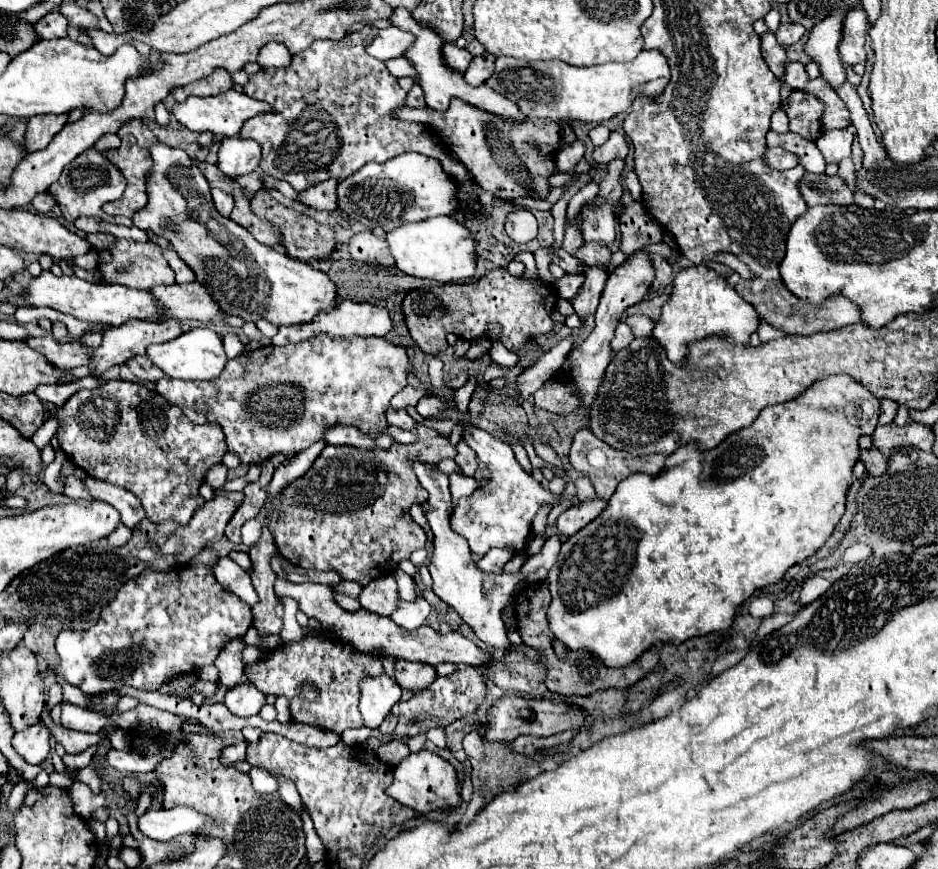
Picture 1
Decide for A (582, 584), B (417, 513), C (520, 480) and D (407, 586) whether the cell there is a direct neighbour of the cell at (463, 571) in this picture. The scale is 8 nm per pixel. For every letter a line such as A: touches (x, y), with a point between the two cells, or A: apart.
A: touches (556, 560)
B: touches (429, 527)
C: touches (460, 534)
D: apart

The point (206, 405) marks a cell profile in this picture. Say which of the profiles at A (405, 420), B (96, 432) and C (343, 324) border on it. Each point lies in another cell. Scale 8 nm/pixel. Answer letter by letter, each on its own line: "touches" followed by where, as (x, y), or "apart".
A: touches (385, 415)
B: touches (217, 424)
C: touches (328, 334)

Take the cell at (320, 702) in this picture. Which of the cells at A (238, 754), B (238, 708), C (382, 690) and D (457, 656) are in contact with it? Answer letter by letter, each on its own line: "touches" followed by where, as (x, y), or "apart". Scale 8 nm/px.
A: apart
B: touches (255, 687)
C: touches (359, 694)
D: touches (350, 643)

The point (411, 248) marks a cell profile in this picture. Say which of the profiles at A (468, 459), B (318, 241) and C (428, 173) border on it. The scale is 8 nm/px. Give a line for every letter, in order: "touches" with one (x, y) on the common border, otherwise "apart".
A: apart
B: apart
C: touches (419, 220)

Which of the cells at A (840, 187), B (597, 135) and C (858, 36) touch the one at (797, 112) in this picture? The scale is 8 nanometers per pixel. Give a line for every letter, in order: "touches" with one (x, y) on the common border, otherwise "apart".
A: apart
B: apart
C: apart

